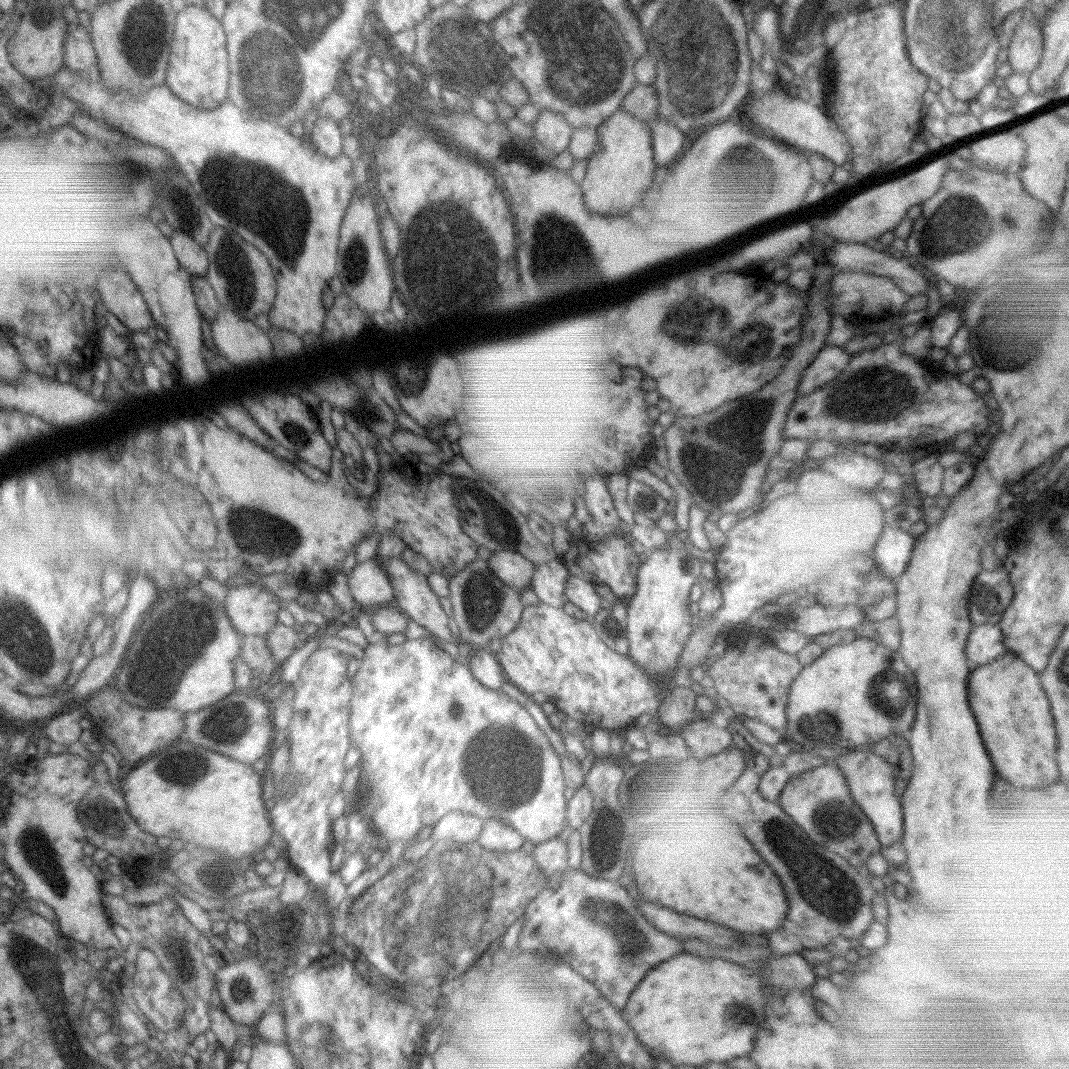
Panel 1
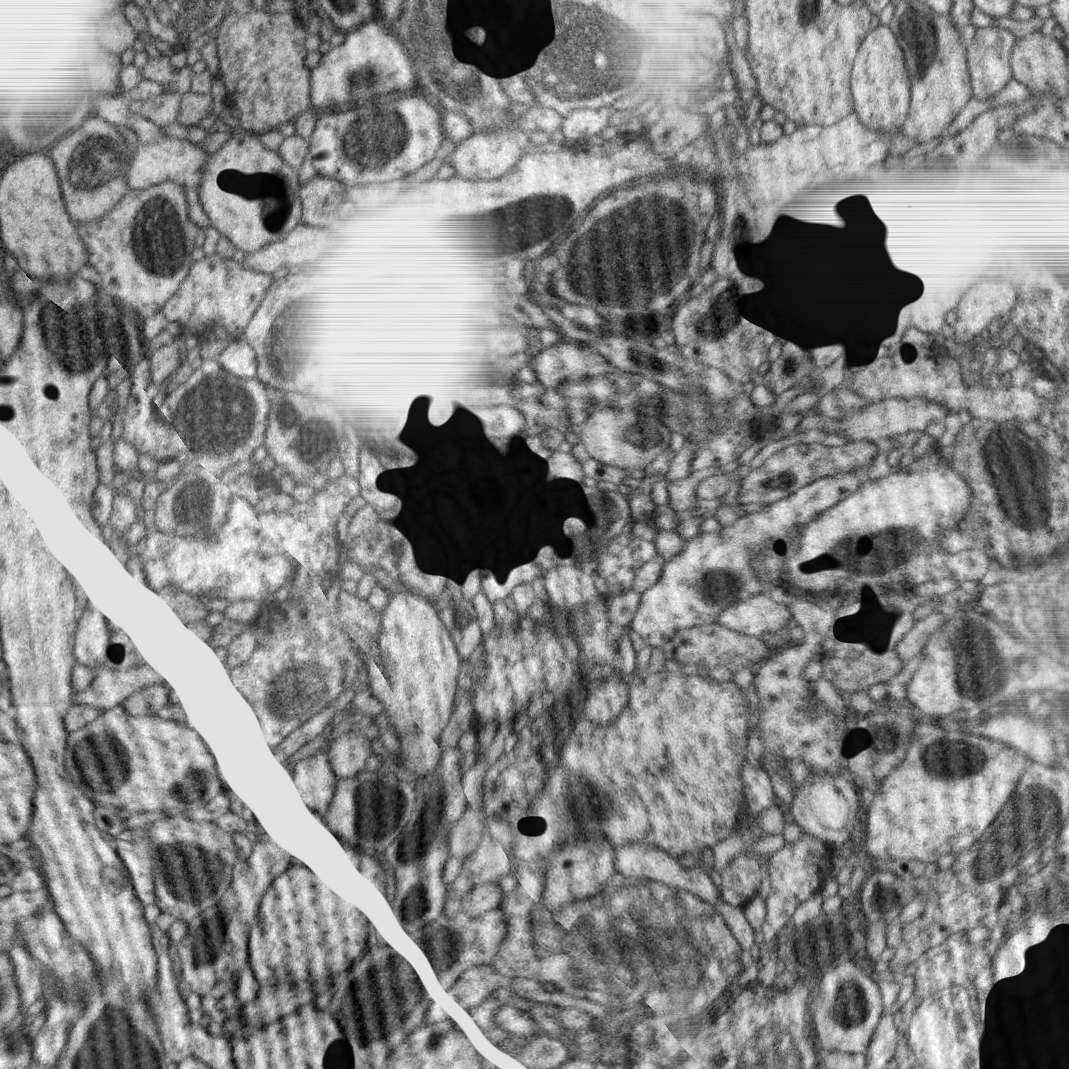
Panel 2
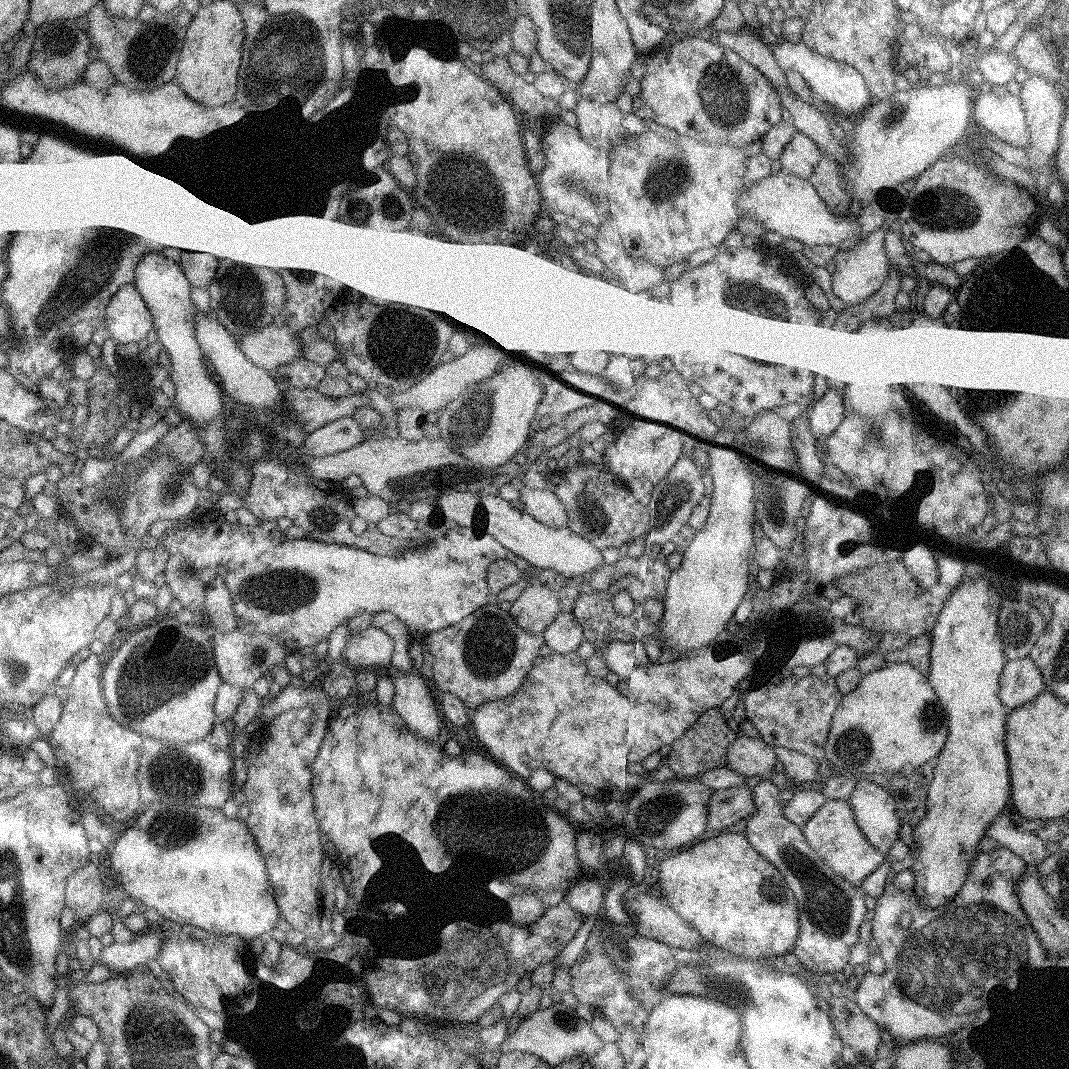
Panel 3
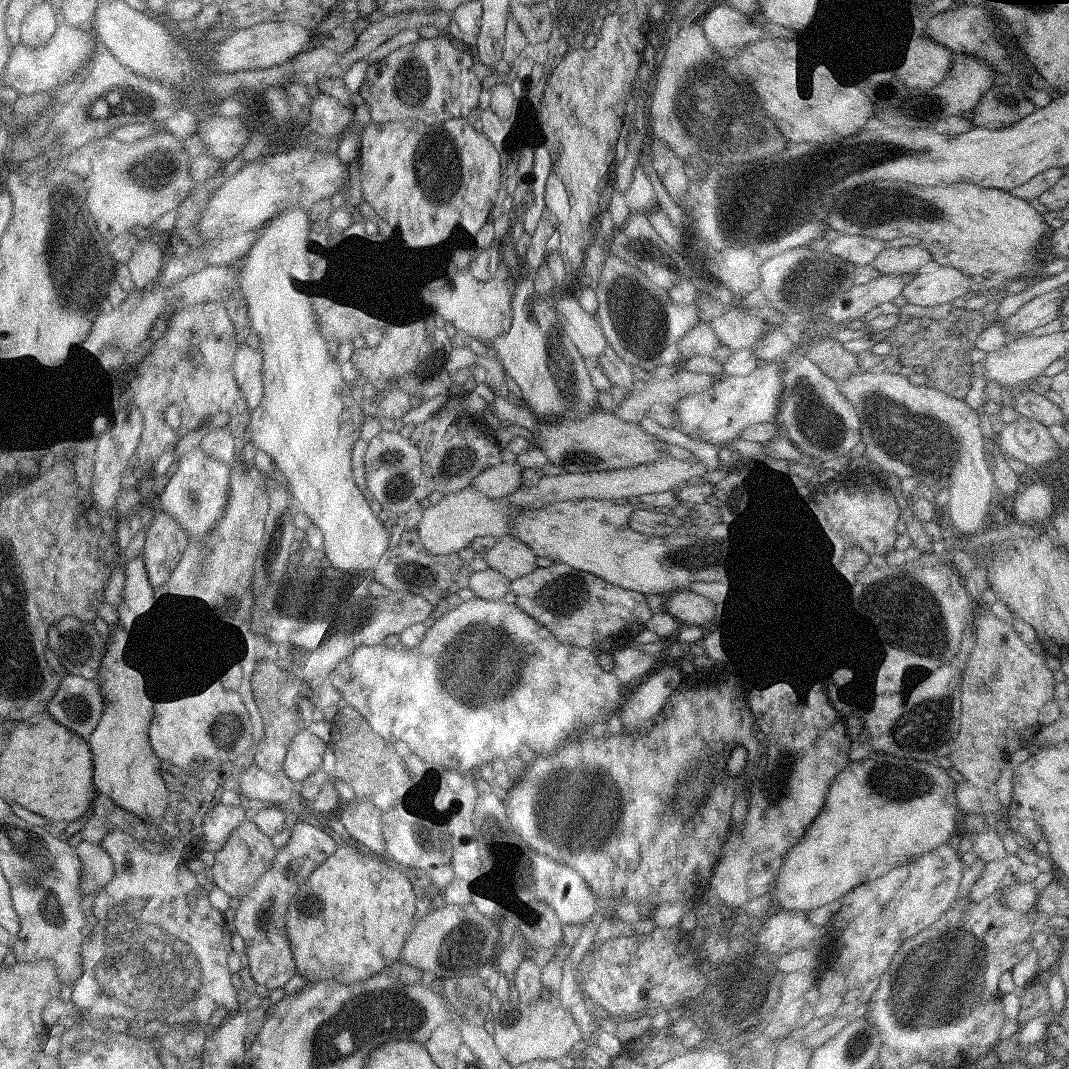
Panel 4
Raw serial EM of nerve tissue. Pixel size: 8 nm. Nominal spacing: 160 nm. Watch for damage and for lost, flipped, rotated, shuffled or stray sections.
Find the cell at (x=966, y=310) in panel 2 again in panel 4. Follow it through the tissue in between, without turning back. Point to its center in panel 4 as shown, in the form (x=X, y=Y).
(x=933, y=289)

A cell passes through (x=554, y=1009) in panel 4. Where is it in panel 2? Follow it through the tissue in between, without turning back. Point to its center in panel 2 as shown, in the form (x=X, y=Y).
(x=436, y=1060)

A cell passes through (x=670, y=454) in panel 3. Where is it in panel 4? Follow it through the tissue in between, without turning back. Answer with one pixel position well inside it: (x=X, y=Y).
(x=395, y=404)

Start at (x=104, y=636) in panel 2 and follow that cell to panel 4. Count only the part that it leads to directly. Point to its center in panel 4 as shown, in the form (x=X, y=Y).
(x=162, y=548)

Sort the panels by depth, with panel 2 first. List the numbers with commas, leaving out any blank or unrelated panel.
2, 1, 3, 4

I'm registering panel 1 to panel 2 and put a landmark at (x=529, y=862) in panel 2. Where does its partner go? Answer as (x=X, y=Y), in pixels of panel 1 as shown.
(x=542, y=815)

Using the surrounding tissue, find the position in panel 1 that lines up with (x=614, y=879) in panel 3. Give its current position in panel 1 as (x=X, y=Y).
(x=594, y=820)

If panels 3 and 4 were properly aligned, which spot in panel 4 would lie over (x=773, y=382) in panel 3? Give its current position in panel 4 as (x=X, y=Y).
(x=312, y=329)

